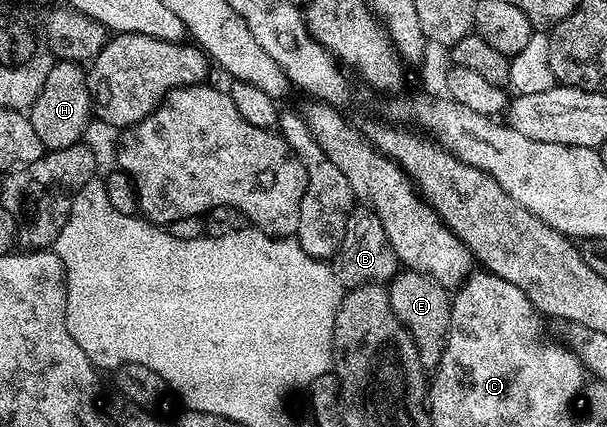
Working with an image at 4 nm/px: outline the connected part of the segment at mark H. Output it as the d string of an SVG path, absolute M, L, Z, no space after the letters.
M55 60L48 79L40 95L30 104L28 116L36 136L40 138L43 150L63 149L79 144L92 122L92 102L90 100L90 82L85 68L77 61Z

